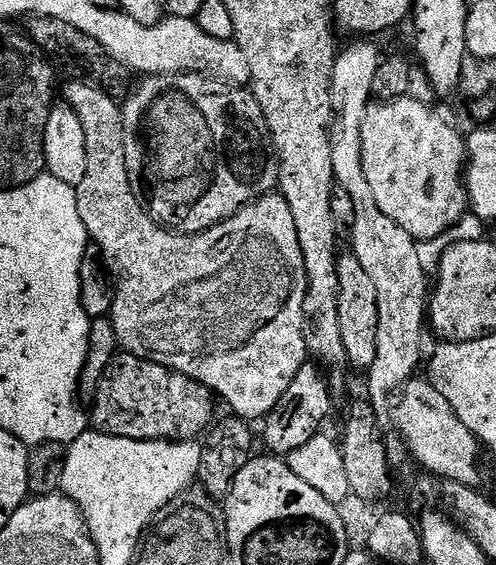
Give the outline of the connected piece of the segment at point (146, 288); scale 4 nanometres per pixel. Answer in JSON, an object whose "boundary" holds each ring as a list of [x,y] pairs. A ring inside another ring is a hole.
{"boundary":[[[74,78],[66,88],[65,103],[73,108],[80,118],[80,126],[84,126],[84,138],[88,150],[88,174],[84,174],[84,182],[76,186],[78,193],[78,209],[80,218],[86,227],[87,237],[99,248],[101,259],[104,261],[109,275],[114,281],[114,305],[110,307],[108,319],[114,323],[116,338],[119,345],[133,356],[151,360],[169,368],[171,372],[179,372],[196,382],[200,382],[219,401],[222,400],[230,407],[229,411],[239,420],[247,422],[265,421],[267,414],[284,398],[284,390],[292,386],[292,378],[300,374],[300,370],[308,363],[308,353],[304,342],[304,294],[306,293],[306,271],[304,270],[304,254],[300,250],[300,238],[296,234],[296,222],[292,222],[292,210],[288,210],[288,202],[280,194],[259,196],[257,200],[243,204],[237,209],[235,216],[219,219],[208,230],[193,234],[179,234],[169,228],[163,228],[158,221],[151,218],[149,211],[144,207],[135,185],[130,179],[130,171],[126,169],[126,155],[122,141],[122,109],[119,101],[94,87],[93,83],[82,78]]]}

